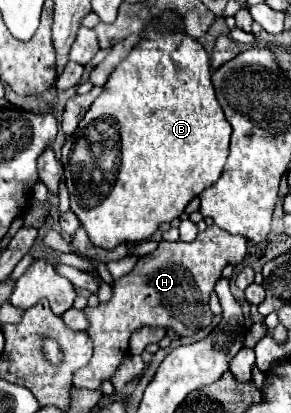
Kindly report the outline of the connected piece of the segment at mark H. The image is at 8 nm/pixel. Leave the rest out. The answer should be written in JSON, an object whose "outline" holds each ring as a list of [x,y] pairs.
{"outline":[[[208,226],[204,232],[198,232],[196,240],[192,242],[168,242],[162,240],[158,244],[158,248],[146,256],[142,256],[134,270],[118,280],[114,280],[112,284],[112,298],[108,302],[100,302],[98,306],[86,306],[82,312],[88,318],[88,336],[94,342],[94,356],[92,360],[74,372],[74,386],[78,390],[102,390],[102,382],[104,380],[112,380],[114,372],[118,370],[118,366],[122,364],[122,360],[128,356],[128,338],[134,330],[142,328],[142,326],[160,326],[160,328],[172,328],[178,336],[192,336],[194,332],[198,332],[200,328],[208,326],[212,322],[212,312],[208,308],[208,298],[214,292],[216,282],[220,280],[220,272],[226,264],[240,264],[246,256],[248,250],[248,240],[240,234],[230,234],[224,232],[222,228]]]}

